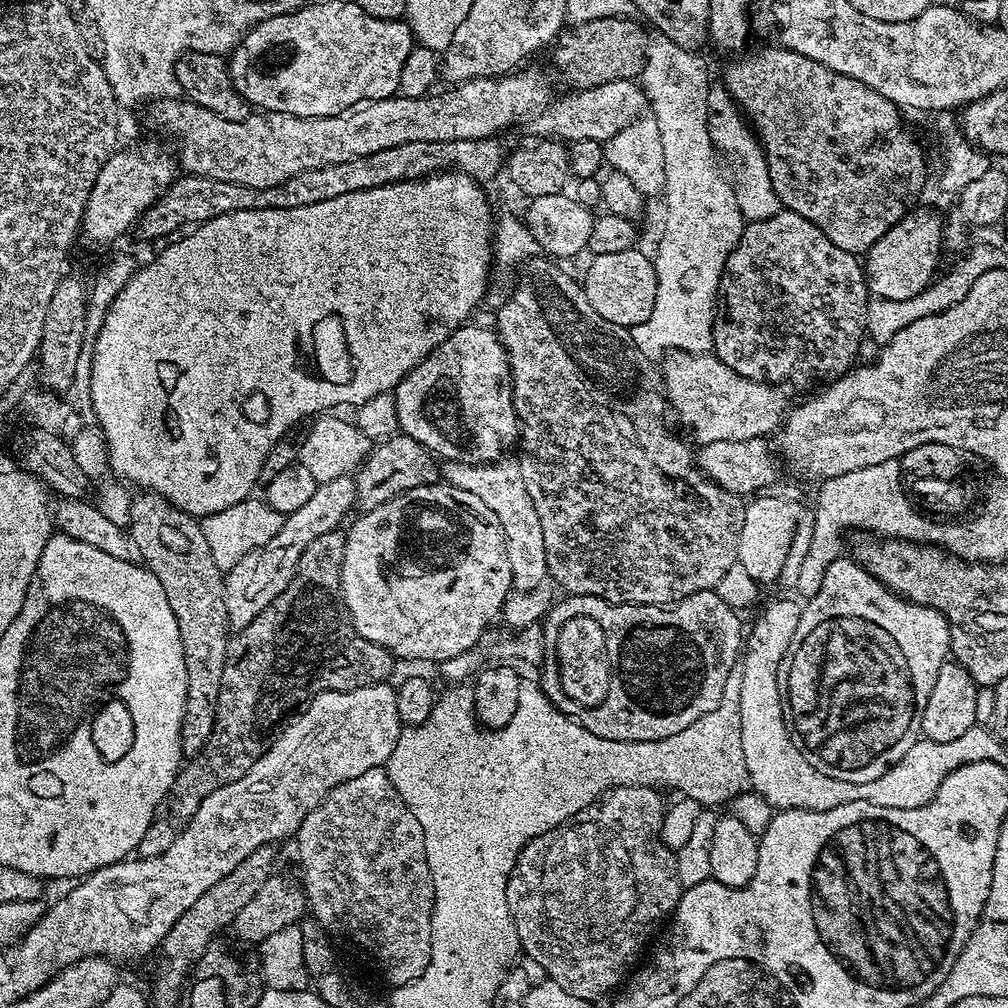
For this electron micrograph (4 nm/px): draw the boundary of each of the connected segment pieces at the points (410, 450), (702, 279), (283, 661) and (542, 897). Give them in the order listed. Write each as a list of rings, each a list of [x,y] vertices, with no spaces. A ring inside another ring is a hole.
[[[397,434],[388,437],[387,440],[377,443],[364,457],[363,464],[355,469],[356,482],[355,507],[360,512],[369,512],[382,502],[402,494],[406,490],[414,490],[419,484],[435,484],[438,480],[438,464],[428,449],[423,448],[414,438]]]
[[[653,35],[648,42],[642,87],[650,112],[656,115],[656,124],[649,118],[641,118],[618,130],[618,134],[614,134],[609,140],[603,141],[605,165],[611,171],[624,174],[645,198],[658,195],[664,188],[664,229],[660,232],[660,241],[657,242],[656,254],[654,253],[657,274],[654,310],[648,321],[630,329],[631,343],[637,353],[645,357],[659,357],[671,351],[701,354],[712,352],[712,313],[716,307],[716,291],[728,256],[739,244],[746,221],[774,218],[774,214],[782,210],[781,202],[774,194],[770,182],[764,153],[760,151],[755,139],[749,138],[740,148],[740,177],[736,180],[736,196],[732,193],[731,186],[724,181],[724,176],[716,165],[715,146],[724,152],[732,148],[734,105],[723,85],[716,84],[708,94],[708,68],[702,57],[700,52],[674,46],[674,42],[670,42],[665,36]]]
[[[337,530],[314,538],[314,542],[306,546],[302,558],[298,558],[290,586],[286,586],[286,590],[282,590],[282,594],[278,594],[278,598],[274,598],[274,602],[270,602],[270,606],[266,606],[266,610],[262,610],[262,614],[258,614],[250,626],[239,629],[229,639],[210,738],[202,750],[181,767],[170,793],[172,812],[180,822],[191,820],[198,806],[202,806],[204,799],[214,794],[214,790],[230,782],[238,782],[238,778],[242,778],[242,774],[246,774],[246,770],[250,770],[250,766],[254,766],[254,762],[266,754],[281,725],[297,709],[307,705],[313,696],[319,692],[358,690],[362,686],[383,684],[389,679],[394,665],[392,653],[353,632],[352,622],[344,610],[338,591],[343,553],[343,531]]]
[[[652,786],[607,788],[578,814],[528,841],[518,854],[506,886],[506,902],[520,939],[520,952],[538,962],[545,977],[574,998],[596,1002],[599,996],[619,989],[629,975],[628,963],[641,959],[640,951],[680,900],[676,857],[660,837],[666,800],[659,794]]]

